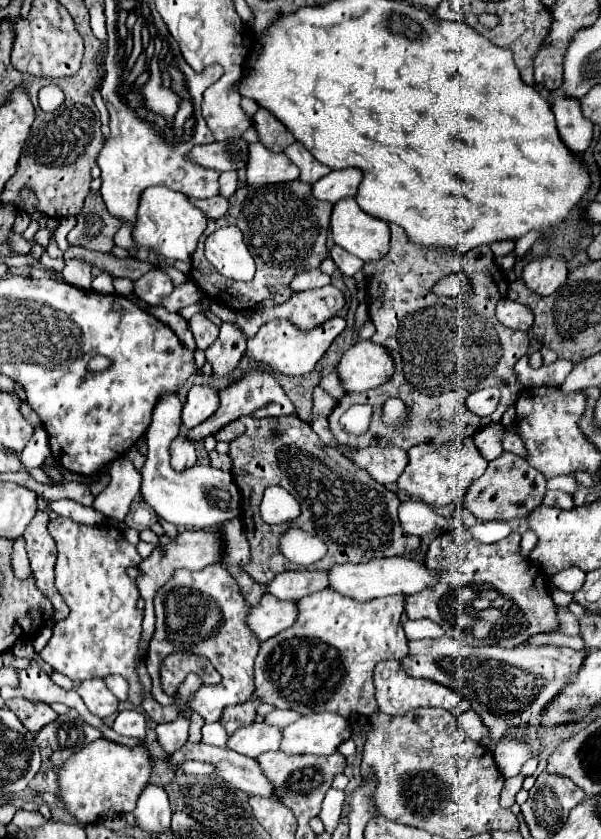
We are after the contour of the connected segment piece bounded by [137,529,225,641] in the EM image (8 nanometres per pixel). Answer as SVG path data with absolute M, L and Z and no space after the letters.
M199 529L199 531L183 531L183 533L177 535L175 541L169 541L165 545L157 545L153 549L153 553L139 563L139 569L143 571L143 575L137 579L137 587L141 591L141 597L145 600L142 622L142 635L145 633L145 639L150 641L155 631L153 595L161 585L167 583L171 573L181 568L189 569L189 571L199 571L199 569L203 569L207 565L221 563L223 555L225 555L225 539L223 539L223 535L219 531L203 531L203 529Z

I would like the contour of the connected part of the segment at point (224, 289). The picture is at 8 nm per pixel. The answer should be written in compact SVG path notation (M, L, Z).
M295 179L293 183L275 183L265 187L239 187L229 197L229 211L221 219L209 219L205 237L219 227L235 225L243 231L245 243L257 263L257 273L251 281L235 281L220 275L203 255L203 243L197 245L191 257L191 279L201 287L203 295L223 307L233 311L245 311L259 305L263 299L273 299L275 303L285 303L291 297L289 281L295 273L305 269L317 269L327 257L327 231L331 217L331 203L319 201L311 193L309 183Z

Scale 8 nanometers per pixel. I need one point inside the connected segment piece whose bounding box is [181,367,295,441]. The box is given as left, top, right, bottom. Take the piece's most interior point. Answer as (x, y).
(257, 393)

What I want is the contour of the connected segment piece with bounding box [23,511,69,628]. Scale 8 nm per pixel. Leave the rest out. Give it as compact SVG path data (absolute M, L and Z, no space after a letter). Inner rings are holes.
M37 511L37 515L29 523L29 527L25 529L23 537L27 543L25 549L27 549L27 555L31 561L31 569L35 573L37 587L53 603L53 621L47 625L47 627L53 628L57 621L61 621L61 619L65 619L65 615L69 615L69 607L53 585L53 567L55 567L55 559L57 559L57 547L53 543L53 537L49 535L47 525L49 525L49 515L45 511Z

